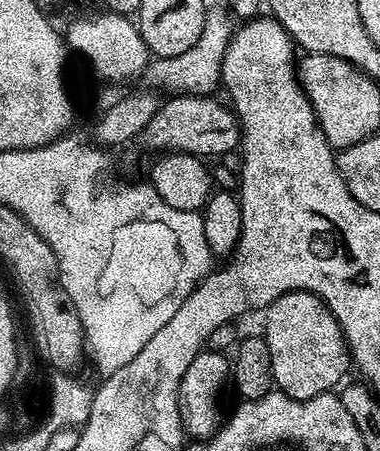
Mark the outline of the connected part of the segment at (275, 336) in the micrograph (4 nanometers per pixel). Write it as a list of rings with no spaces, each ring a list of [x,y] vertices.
[[[272,303],[264,311],[263,318],[263,337],[267,340],[267,348],[271,348],[274,387],[280,393],[300,402],[306,402],[320,394],[328,394],[340,387],[341,377],[348,372],[349,366],[351,370],[351,355],[341,325],[328,307],[317,310],[317,316],[313,316],[317,320],[275,320],[279,318],[277,310],[279,308]]]

